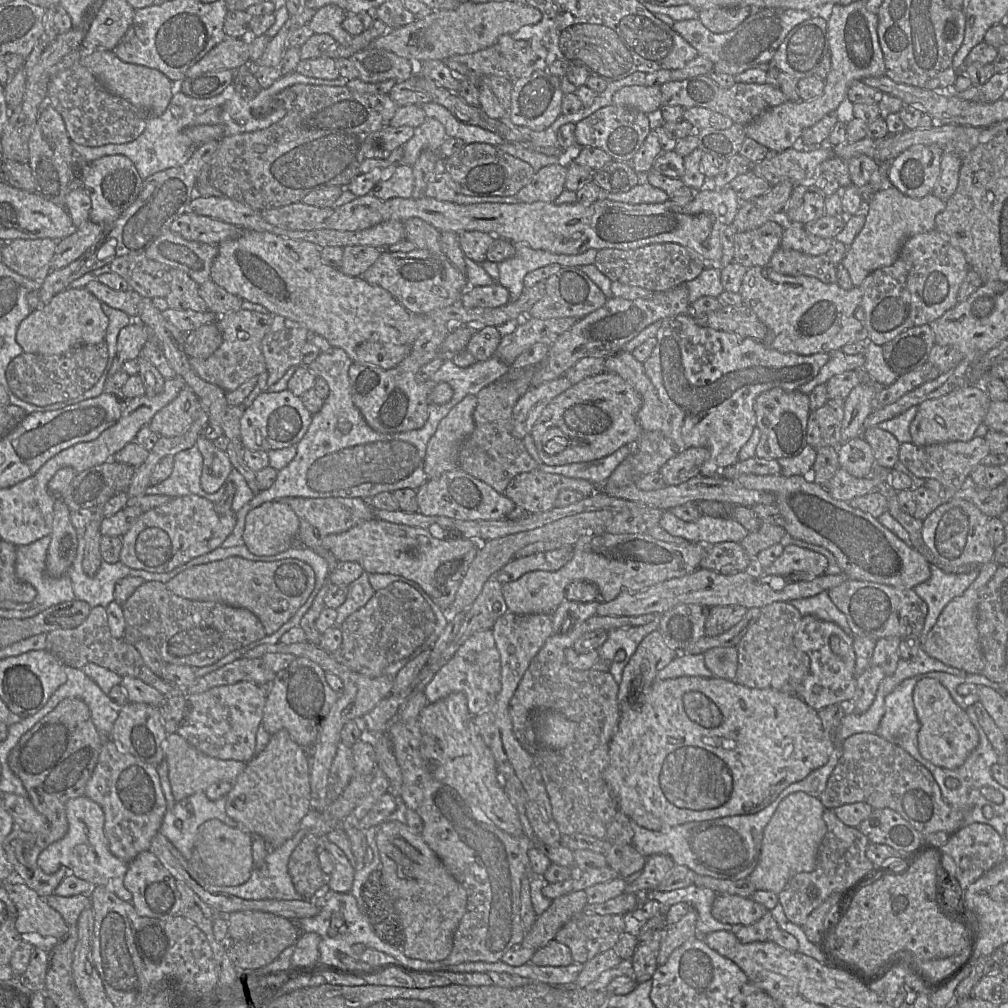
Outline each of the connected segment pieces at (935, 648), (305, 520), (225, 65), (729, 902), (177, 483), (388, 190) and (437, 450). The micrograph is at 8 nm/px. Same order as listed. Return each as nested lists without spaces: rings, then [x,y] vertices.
[[[989,562],[979,566],[979,574],[964,593],[952,599],[943,609],[931,631],[923,638],[921,648],[942,663],[968,674],[981,674],[985,666],[977,629],[977,606],[980,591],[992,579],[999,565]]]
[[[285,497],[276,502],[287,504],[298,516],[300,528],[298,532],[299,541],[302,546],[312,549],[315,553],[323,557],[329,567],[329,575],[336,568],[338,560],[333,553],[323,545],[322,539],[330,534],[340,534],[355,527],[359,523],[371,520],[375,517],[375,509],[370,500],[362,498],[302,498]]]
[[[226,37],[190,67],[186,77],[194,77],[210,71],[237,70],[250,63],[249,57],[248,39]]]
[[[718,893],[714,899],[712,916],[726,924],[751,925],[761,919],[767,908],[752,898],[728,893]]]
[[[197,446],[183,450],[173,456],[174,465],[170,476],[155,486],[148,487],[144,495],[166,495],[180,497],[197,495],[208,500],[222,497],[227,481],[214,493],[205,492],[200,484],[203,457]]]
[[[399,164],[395,172],[386,181],[379,181],[368,195],[373,195],[381,200],[391,198],[411,198],[414,188],[412,168]]]
[[[467,395],[439,423],[426,449],[424,471],[427,480],[459,468],[458,450],[475,428],[473,412],[476,405],[477,397]]]

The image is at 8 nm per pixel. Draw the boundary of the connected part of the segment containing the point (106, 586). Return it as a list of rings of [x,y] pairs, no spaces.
[[[102,561],[95,576],[90,577],[90,581],[84,581],[84,602],[87,602],[91,608],[96,606],[106,608],[114,601],[117,581],[127,576],[140,577],[138,572],[132,571],[120,561],[112,564]]]

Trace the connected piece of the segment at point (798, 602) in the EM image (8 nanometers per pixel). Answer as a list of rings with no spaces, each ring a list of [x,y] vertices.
[[[828,591],[808,598],[794,599],[788,603],[796,607],[802,616],[810,615],[823,621],[833,622],[844,632],[852,635],[846,615],[832,602]]]

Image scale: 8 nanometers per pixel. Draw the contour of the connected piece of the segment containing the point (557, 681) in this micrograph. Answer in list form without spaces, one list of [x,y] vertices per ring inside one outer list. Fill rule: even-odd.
[[[644,614],[644,615],[633,616],[633,617],[594,615],[594,616],[590,617],[589,619],[580,623],[578,626],[576,626],[576,628],[569,634],[558,634],[558,633],[552,634],[547,639],[547,641],[545,642],[543,647],[540,649],[540,651],[537,653],[537,655],[530,662],[527,670],[525,671],[524,675],[523,675],[523,677],[522,677],[522,679],[521,679],[521,681],[520,681],[520,683],[515,691],[515,693],[513,694],[513,696],[510,700],[509,713],[510,713],[510,717],[512,720],[513,733],[514,733],[515,737],[517,738],[517,740],[519,741],[519,743],[522,745],[522,747],[527,752],[529,752],[530,755],[533,757],[534,763],[541,773],[541,776],[543,778],[543,781],[544,781],[544,784],[546,787],[546,791],[547,791],[547,794],[549,796],[550,803],[551,803],[553,819],[555,820],[555,822],[558,826],[559,832],[562,835],[584,834],[584,835],[588,835],[588,836],[593,836],[597,839],[606,839],[608,825],[618,811],[618,804],[617,804],[617,800],[616,800],[615,796],[613,795],[610,787],[608,786],[608,784],[605,781],[605,771],[609,765],[609,760],[610,760],[609,759],[610,742],[611,742],[612,737],[614,736],[614,734],[617,731],[618,723],[619,723],[619,719],[620,719],[620,708],[619,708],[619,704],[618,704],[619,684],[617,684],[615,682],[613,676],[609,672],[601,672],[601,671],[597,671],[594,669],[585,670],[585,671],[579,671],[579,670],[573,669],[566,662],[565,651],[568,648],[572,648],[575,641],[577,639],[579,639],[580,637],[582,637],[583,635],[585,635],[586,633],[596,631],[596,630],[608,631],[608,630],[617,629],[617,628],[642,626],[642,625],[645,625],[645,624],[648,624],[648,623],[654,621],[659,616],[660,615],[656,615],[656,614]],[[546,710],[559,712],[559,713],[563,714],[566,718],[568,718],[569,720],[573,721],[576,724],[577,729],[576,729],[576,733],[575,733],[575,738],[574,738],[573,742],[570,745],[568,745],[567,747],[560,749],[560,750],[553,750],[553,749],[542,747],[541,745],[538,744],[537,740],[536,740],[536,736],[535,736],[535,730],[534,730],[534,717],[538,712],[542,712],[542,711],[546,711]]]

